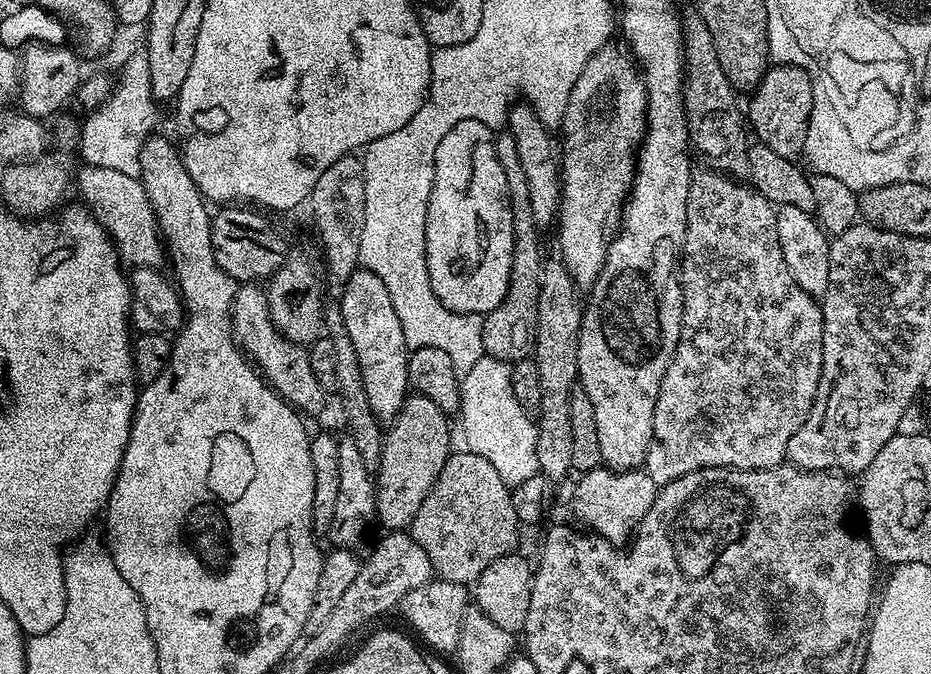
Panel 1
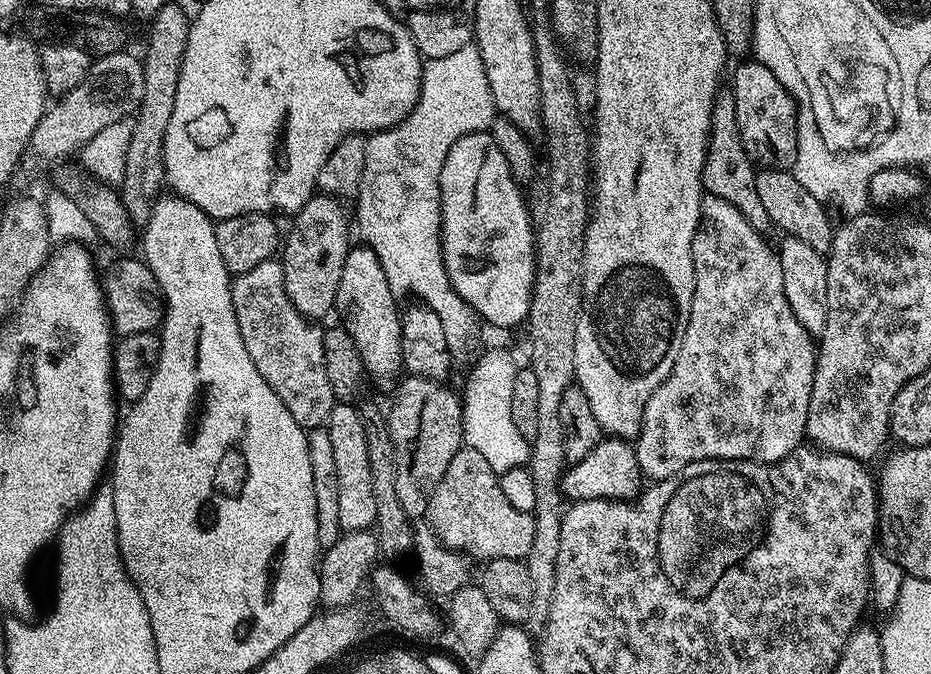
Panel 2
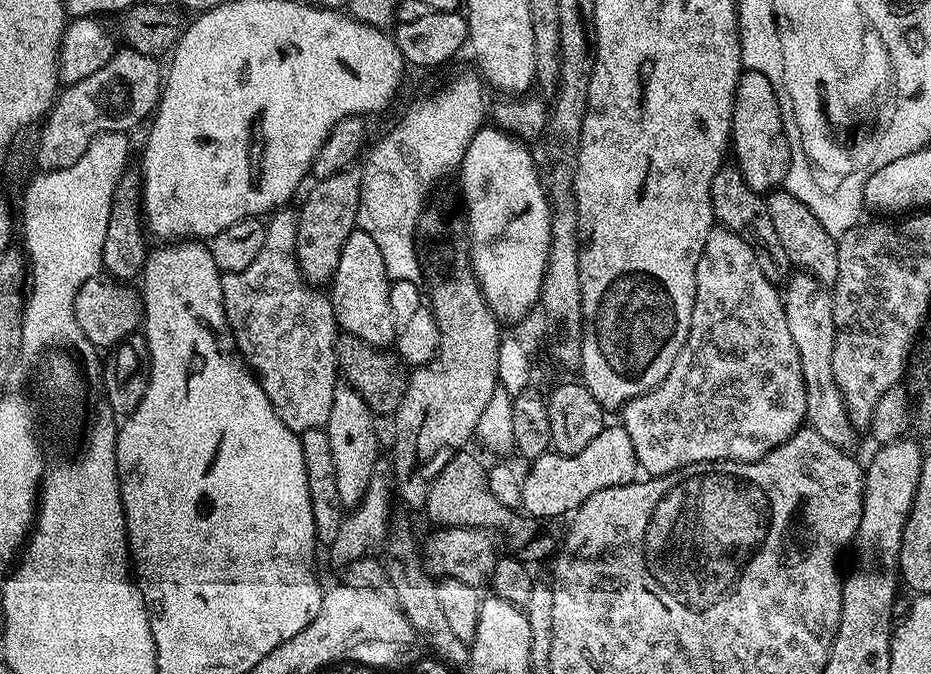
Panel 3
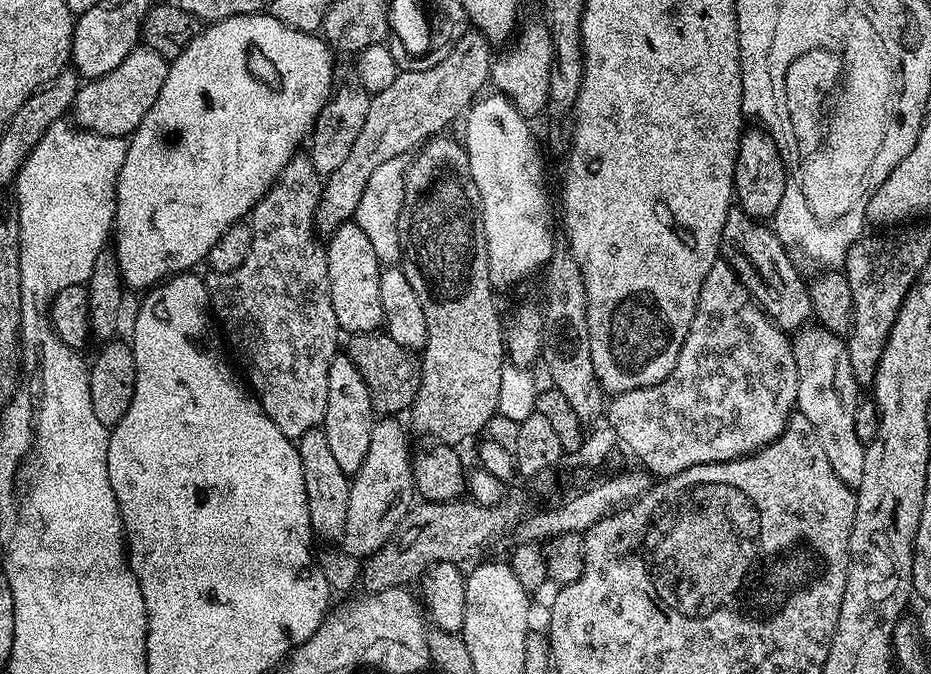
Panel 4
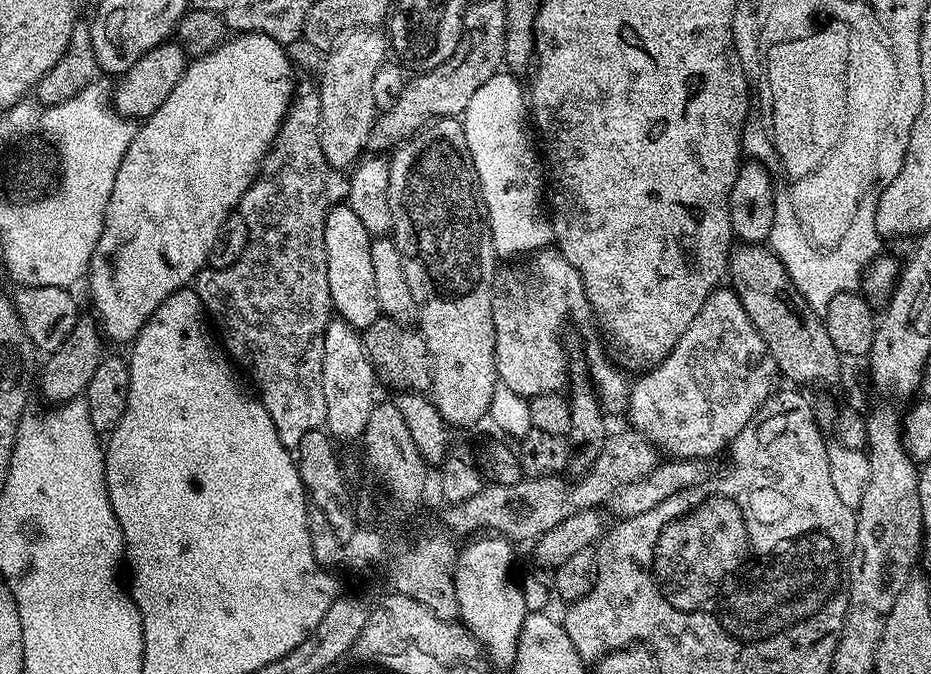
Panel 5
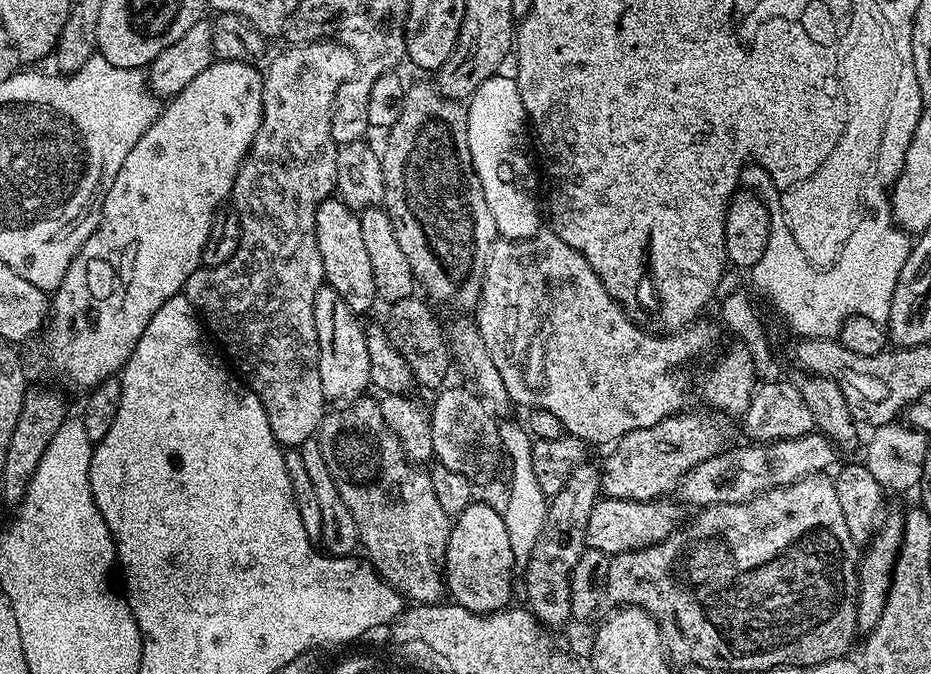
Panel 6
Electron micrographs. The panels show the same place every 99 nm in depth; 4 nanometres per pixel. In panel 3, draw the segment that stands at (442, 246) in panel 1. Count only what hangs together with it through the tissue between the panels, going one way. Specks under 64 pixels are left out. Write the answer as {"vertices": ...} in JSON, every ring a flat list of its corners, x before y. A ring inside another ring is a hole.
{"vertices":[[482,126,470,142,470,146,464,155,464,161,460,164,458,175,460,175,460,192,464,195,464,208,468,211,466,215,466,235,470,245,470,255,472,258,472,269,476,275,477,282,480,283,482,294,486,298,488,308,495,314,497,321,520,320,531,308,535,309,540,303,540,291,542,290,542,278,546,270,548,261,548,251,552,241,552,207,548,204,548,194,545,185,542,183,542,172,536,169,536,164,532,161,532,156,528,153,529,145,523,140,517,140,515,136,503,132,495,126]]}

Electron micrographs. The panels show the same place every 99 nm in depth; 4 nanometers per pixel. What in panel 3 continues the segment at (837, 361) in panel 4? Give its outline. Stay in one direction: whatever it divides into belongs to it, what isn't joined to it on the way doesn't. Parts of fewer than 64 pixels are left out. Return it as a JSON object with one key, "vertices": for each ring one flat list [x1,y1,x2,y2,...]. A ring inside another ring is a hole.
{"vertices":[[797,271,787,281,782,299,786,310,786,322,790,326,790,335,794,338,794,346,798,346,798,356,802,362,802,376,806,390,807,423,826,442,848,450,858,436,858,429,852,425,852,419,844,405,840,387,834,380,834,306,832,293,825,285,819,284,813,276]]}

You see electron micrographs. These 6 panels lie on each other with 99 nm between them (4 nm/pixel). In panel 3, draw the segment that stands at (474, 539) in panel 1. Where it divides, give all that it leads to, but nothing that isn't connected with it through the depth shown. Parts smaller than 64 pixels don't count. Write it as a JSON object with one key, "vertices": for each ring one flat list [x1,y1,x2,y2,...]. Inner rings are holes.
{"vertices":[[468,450,457,452,454,459,446,462,438,478,434,478,426,505,426,513,433,520,433,525,445,528,490,528,501,533,509,532,508,538,514,545,527,547,530,538,538,534,541,521,527,515,516,517,517,513,513,509,502,506,502,502,490,494,485,465,480,465,470,453]]}

